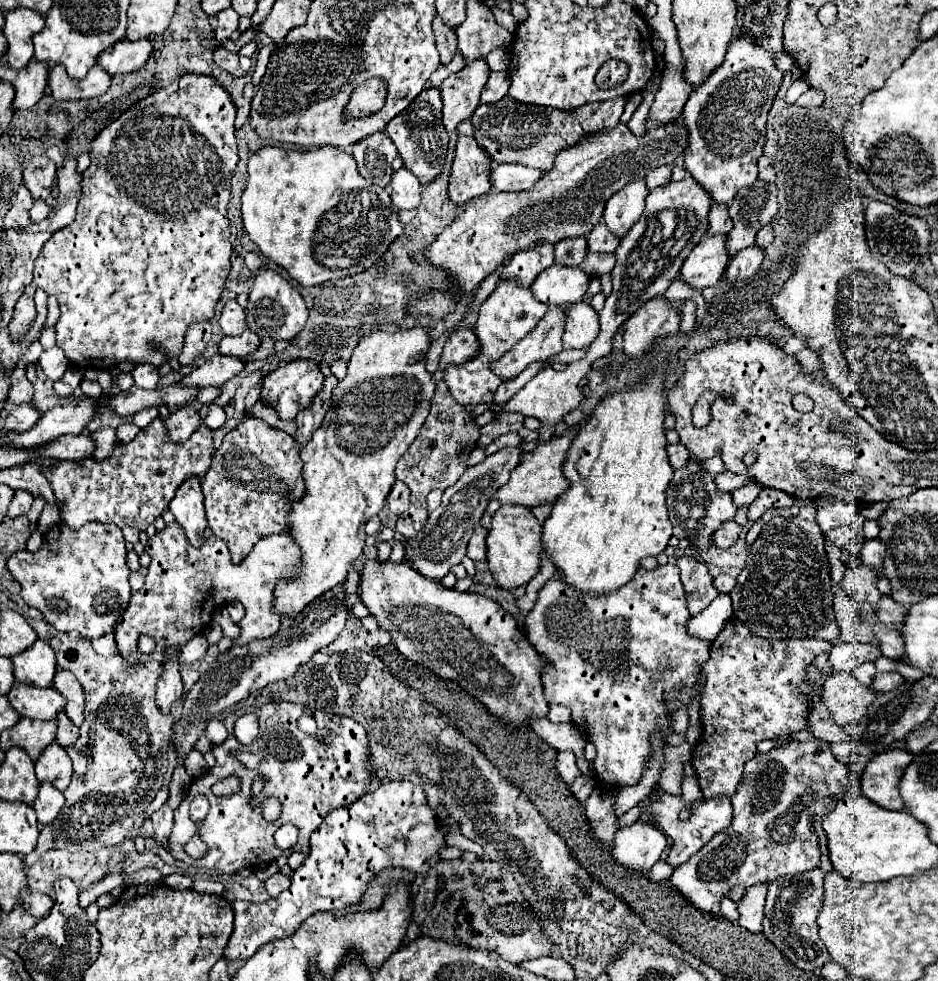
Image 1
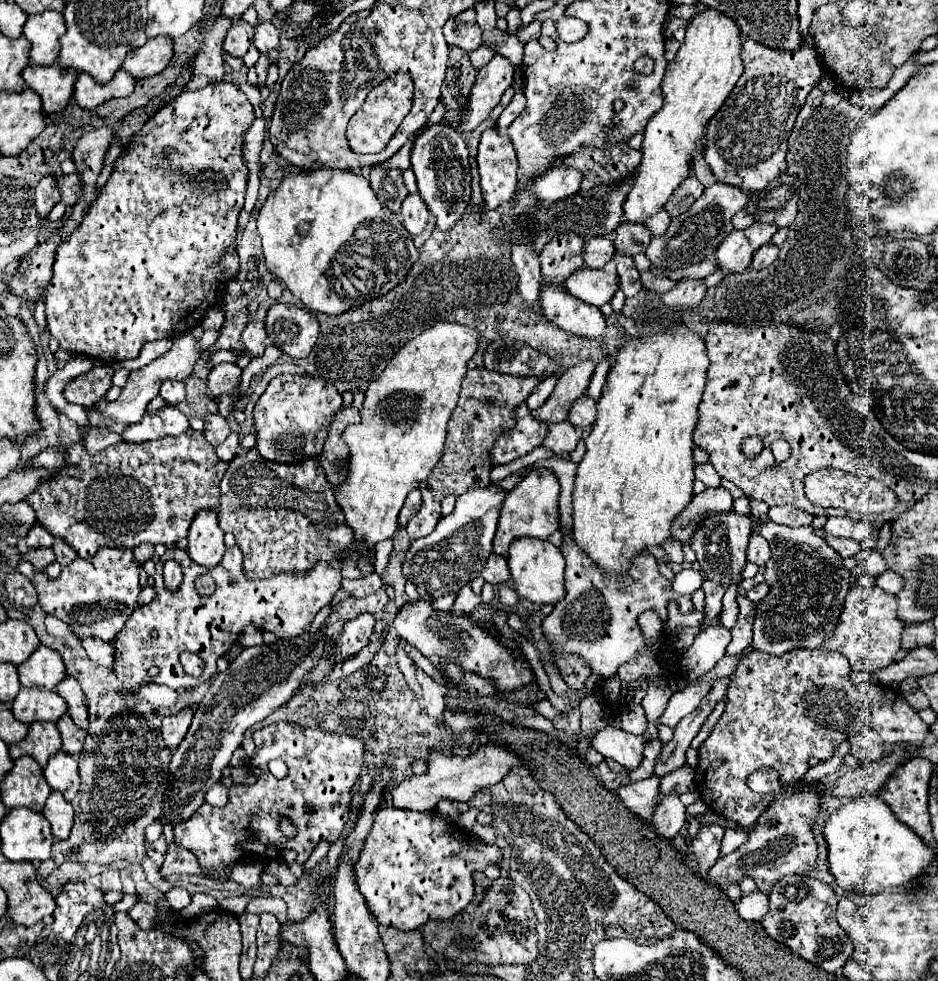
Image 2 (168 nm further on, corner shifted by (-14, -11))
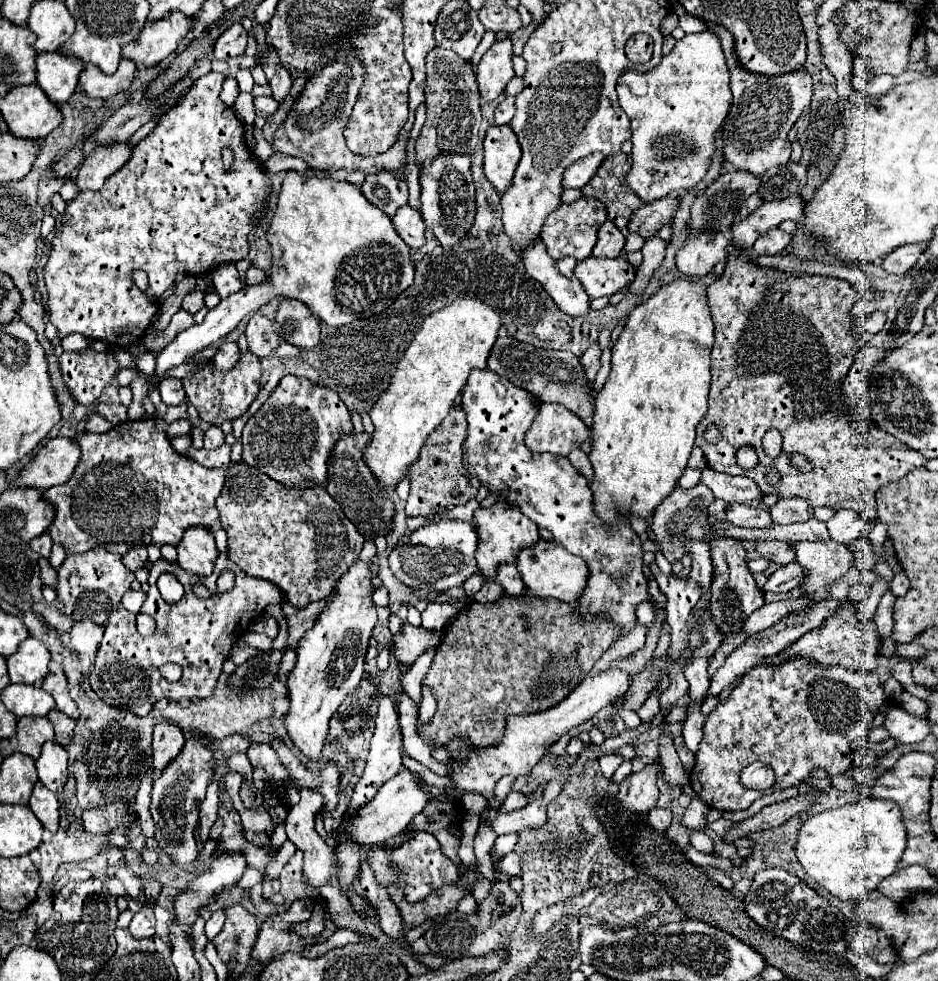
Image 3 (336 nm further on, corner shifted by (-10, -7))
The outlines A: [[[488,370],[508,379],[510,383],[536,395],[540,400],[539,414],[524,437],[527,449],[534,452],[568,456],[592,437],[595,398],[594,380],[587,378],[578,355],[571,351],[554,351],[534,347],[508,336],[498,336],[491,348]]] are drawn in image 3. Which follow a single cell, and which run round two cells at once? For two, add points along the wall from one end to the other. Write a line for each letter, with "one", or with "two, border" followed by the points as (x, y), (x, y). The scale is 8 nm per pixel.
A: two, border (541, 403), (557, 402), (562, 404), (580, 418), (589, 430)

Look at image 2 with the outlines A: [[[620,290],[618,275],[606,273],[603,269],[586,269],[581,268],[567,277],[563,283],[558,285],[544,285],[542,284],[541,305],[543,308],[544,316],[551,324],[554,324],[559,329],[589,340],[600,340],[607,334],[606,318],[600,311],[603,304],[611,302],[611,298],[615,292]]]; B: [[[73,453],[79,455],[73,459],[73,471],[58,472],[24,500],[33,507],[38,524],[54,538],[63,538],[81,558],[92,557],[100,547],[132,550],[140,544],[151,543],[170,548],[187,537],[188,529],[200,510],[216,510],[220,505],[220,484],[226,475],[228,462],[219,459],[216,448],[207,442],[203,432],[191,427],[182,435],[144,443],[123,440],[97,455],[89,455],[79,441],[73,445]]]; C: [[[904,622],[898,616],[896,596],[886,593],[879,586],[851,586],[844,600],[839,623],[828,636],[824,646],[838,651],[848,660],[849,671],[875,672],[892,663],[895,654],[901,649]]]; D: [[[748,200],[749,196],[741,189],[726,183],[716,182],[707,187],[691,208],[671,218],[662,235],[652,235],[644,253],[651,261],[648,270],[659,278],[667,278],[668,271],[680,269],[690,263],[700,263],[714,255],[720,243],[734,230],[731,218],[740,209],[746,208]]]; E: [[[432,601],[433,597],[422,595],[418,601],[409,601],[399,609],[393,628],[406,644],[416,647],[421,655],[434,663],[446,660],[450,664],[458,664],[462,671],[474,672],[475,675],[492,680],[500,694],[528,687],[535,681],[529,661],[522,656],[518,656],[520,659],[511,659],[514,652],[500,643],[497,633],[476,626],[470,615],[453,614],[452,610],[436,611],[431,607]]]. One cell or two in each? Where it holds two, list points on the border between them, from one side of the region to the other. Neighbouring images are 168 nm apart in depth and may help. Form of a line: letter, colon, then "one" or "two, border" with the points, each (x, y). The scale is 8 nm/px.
A: two, border (560, 283), (575, 298), (599, 308)
B: one
C: one
D: one
E: one

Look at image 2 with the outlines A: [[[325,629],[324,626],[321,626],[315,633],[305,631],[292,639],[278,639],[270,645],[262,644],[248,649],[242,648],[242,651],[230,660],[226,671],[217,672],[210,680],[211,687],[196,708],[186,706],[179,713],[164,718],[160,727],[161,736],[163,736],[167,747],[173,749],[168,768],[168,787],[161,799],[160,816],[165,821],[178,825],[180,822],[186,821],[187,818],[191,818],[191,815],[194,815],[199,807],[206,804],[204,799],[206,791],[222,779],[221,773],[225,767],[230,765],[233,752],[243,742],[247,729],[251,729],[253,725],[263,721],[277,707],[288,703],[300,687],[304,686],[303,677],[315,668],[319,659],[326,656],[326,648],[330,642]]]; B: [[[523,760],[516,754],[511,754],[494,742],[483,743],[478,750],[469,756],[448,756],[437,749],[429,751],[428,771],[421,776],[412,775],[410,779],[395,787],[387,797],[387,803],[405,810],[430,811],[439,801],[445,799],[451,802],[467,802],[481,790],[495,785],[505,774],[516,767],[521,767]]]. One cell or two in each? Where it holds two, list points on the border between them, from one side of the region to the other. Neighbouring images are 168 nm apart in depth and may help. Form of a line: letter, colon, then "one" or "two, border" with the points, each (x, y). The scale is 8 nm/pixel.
A: two, border (194, 708), (190, 725), (182, 740), (173, 749)
B: one

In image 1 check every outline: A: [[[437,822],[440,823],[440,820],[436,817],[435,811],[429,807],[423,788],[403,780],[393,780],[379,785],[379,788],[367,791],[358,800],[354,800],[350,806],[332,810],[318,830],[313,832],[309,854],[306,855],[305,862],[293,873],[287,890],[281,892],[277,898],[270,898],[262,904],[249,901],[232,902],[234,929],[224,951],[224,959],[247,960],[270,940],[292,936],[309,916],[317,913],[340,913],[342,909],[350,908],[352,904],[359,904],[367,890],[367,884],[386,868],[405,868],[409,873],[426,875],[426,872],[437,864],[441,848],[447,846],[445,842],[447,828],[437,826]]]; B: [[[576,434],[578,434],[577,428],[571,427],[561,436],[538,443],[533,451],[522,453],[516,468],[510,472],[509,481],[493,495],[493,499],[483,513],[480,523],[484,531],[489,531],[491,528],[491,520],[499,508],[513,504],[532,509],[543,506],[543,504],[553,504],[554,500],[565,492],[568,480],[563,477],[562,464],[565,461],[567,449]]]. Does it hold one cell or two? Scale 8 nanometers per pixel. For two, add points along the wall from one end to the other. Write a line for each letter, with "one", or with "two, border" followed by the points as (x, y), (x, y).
A: one
B: one

